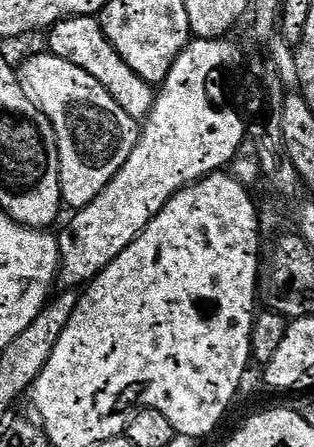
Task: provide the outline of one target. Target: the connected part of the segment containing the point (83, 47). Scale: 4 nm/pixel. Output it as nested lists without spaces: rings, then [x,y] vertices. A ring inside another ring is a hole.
[[[62,17],[54,26],[49,27],[47,37],[49,37],[48,53],[59,56],[63,60],[83,68],[83,72],[95,76],[95,80],[99,80],[99,84],[103,84],[103,88],[107,88],[107,92],[113,97],[115,104],[119,104],[119,108],[123,108],[123,112],[127,112],[127,116],[131,116],[135,120],[144,120],[149,117],[155,97],[154,87],[141,79],[126,64],[123,56],[119,56],[119,52],[115,52],[115,48],[102,32],[101,23],[96,17]]]

